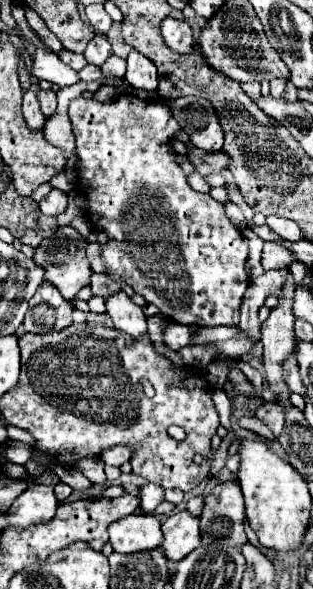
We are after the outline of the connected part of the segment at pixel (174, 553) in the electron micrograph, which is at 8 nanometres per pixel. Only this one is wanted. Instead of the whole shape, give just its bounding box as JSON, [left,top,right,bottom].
[160,512,200,562]

